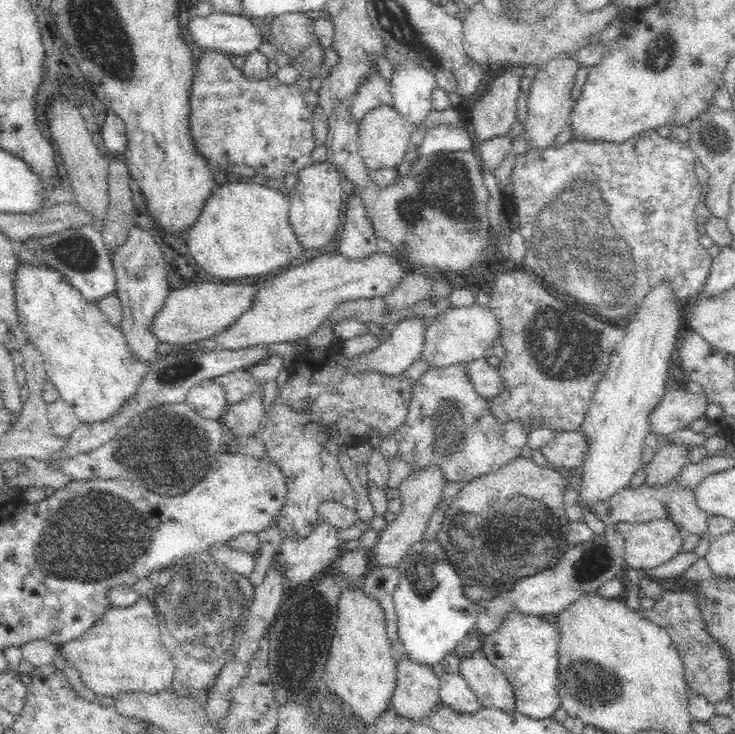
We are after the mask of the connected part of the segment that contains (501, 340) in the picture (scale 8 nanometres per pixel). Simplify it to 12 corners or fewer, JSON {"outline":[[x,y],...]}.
{"outline":[[495,274],[500,421],[581,429],[624,336]]}

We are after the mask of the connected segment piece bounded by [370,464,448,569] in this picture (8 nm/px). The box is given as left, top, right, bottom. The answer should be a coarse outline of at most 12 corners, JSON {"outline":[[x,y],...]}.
{"outline":[[438,464],[404,478],[402,509],[377,536],[374,566],[399,568],[448,482]]}

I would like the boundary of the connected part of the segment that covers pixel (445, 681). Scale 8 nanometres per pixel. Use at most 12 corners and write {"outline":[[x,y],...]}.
{"outline":[[459,672],[439,678],[441,702],[456,712],[482,706]]}

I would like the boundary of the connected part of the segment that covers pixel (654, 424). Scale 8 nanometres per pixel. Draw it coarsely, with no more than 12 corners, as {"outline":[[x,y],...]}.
{"outline":[[673,385],[648,416],[661,439],[704,418],[711,400]]}

